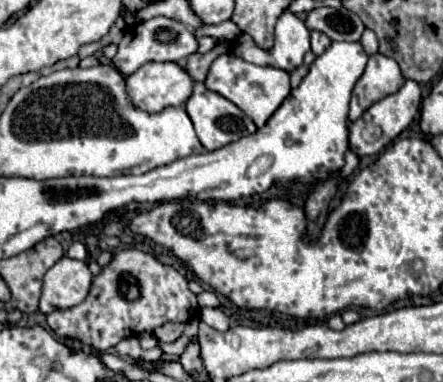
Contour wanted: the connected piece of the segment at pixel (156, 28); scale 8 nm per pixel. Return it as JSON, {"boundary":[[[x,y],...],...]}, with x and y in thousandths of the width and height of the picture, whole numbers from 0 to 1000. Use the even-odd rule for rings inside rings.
{"boundary":[[[352,42],[325,58],[312,58],[302,68],[289,68],[280,79],[280,94],[266,115],[266,136],[253,152],[253,168],[262,173],[266,188],[275,188],[280,199],[302,194],[316,173],[325,173],[330,162],[406,162],[415,152],[424,152],[424,141],[438,141],[447,131],[447,110],[438,84],[415,68],[402,52],[388,47],[370,47],[370,42]]]}

